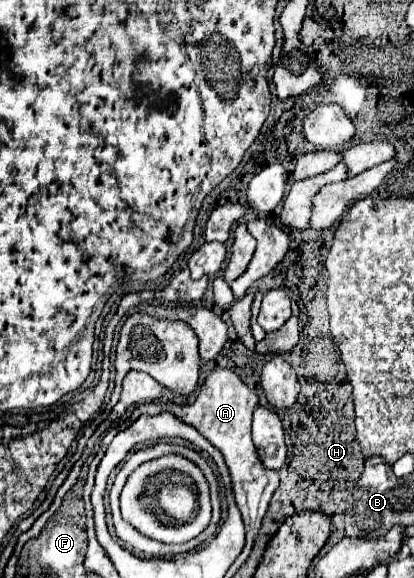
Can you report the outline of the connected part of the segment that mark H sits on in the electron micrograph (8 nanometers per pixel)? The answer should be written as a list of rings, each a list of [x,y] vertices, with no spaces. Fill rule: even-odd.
[[[329,355],[331,367],[329,373],[325,369],[319,375],[303,375],[301,373],[301,393],[295,405],[287,407],[287,411],[277,411],[285,429],[287,443],[287,459],[279,469],[281,483],[275,491],[275,497],[269,503],[269,511],[263,519],[263,527],[257,535],[255,547],[267,547],[269,539],[277,533],[281,523],[293,515],[295,511],[315,509],[327,511],[331,517],[333,529],[325,543],[325,547],[333,547],[343,535],[345,527],[345,503],[347,495],[353,491],[359,475],[363,473],[363,453],[355,439],[355,413],[351,399],[351,385],[347,383],[347,373],[339,355]]]

